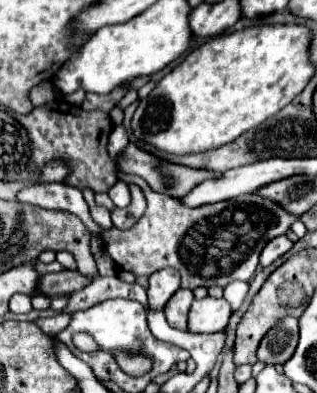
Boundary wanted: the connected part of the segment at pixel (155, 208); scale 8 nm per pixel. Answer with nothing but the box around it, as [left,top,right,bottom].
[107,173,297,289]

